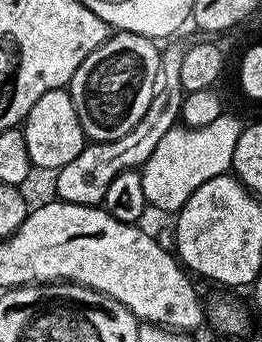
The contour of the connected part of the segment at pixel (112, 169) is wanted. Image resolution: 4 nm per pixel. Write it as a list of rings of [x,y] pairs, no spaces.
[[[169,42],[160,52],[160,64],[158,65],[158,77],[154,77],[154,97],[150,101],[142,121],[126,133],[126,137],[118,137],[114,141],[105,143],[89,142],[70,161],[70,165],[62,165],[60,170],[55,172],[56,195],[55,198],[61,203],[73,203],[74,205],[86,205],[94,207],[103,204],[106,197],[106,189],[110,189],[110,181],[118,177],[118,173],[131,171],[133,169],[143,168],[145,161],[158,149],[158,141],[170,133],[172,127],[177,126],[182,101],[185,92],[182,89],[182,57],[184,56],[184,47],[181,44]]]

